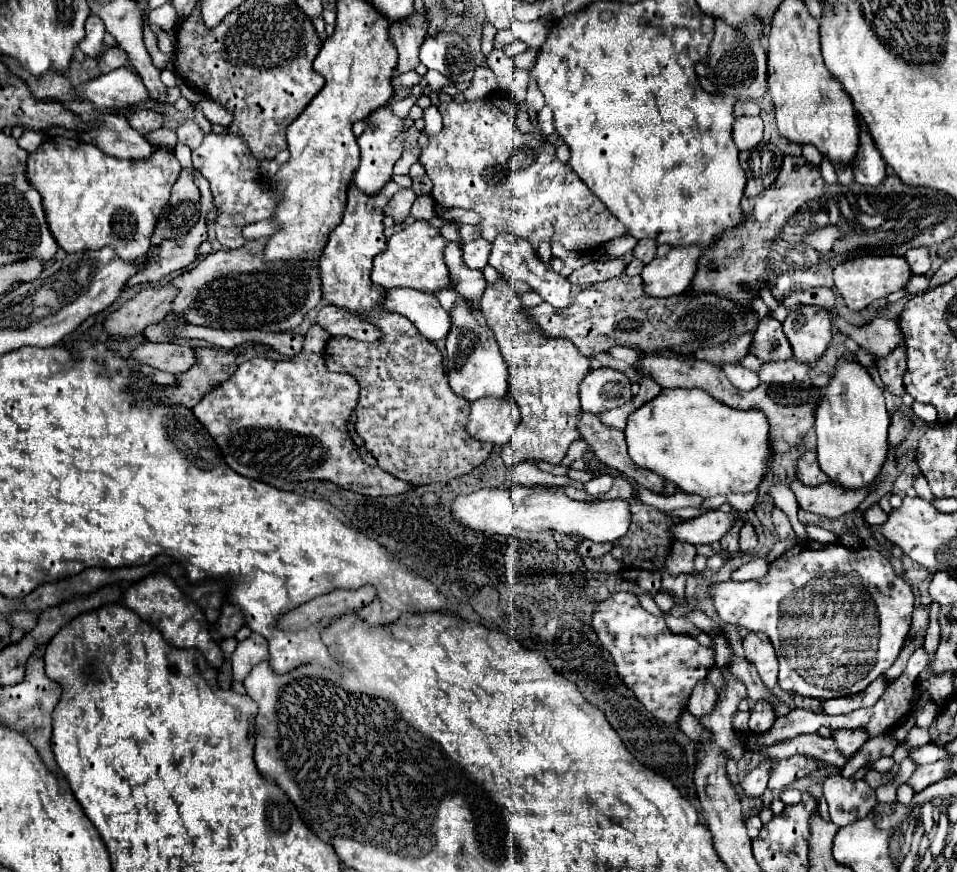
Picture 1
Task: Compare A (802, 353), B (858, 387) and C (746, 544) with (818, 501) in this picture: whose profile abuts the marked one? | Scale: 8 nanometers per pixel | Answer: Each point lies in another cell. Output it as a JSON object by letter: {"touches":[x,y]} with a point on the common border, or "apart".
{"A":"apart","B":{"touches":[849,489]},"C":"apart"}

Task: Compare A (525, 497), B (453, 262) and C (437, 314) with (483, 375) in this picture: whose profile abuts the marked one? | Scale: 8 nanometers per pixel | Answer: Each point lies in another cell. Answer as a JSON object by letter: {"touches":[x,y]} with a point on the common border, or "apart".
{"A":"apart","B":{"touches":[470,304]},"C":{"touches":[450,326]}}

